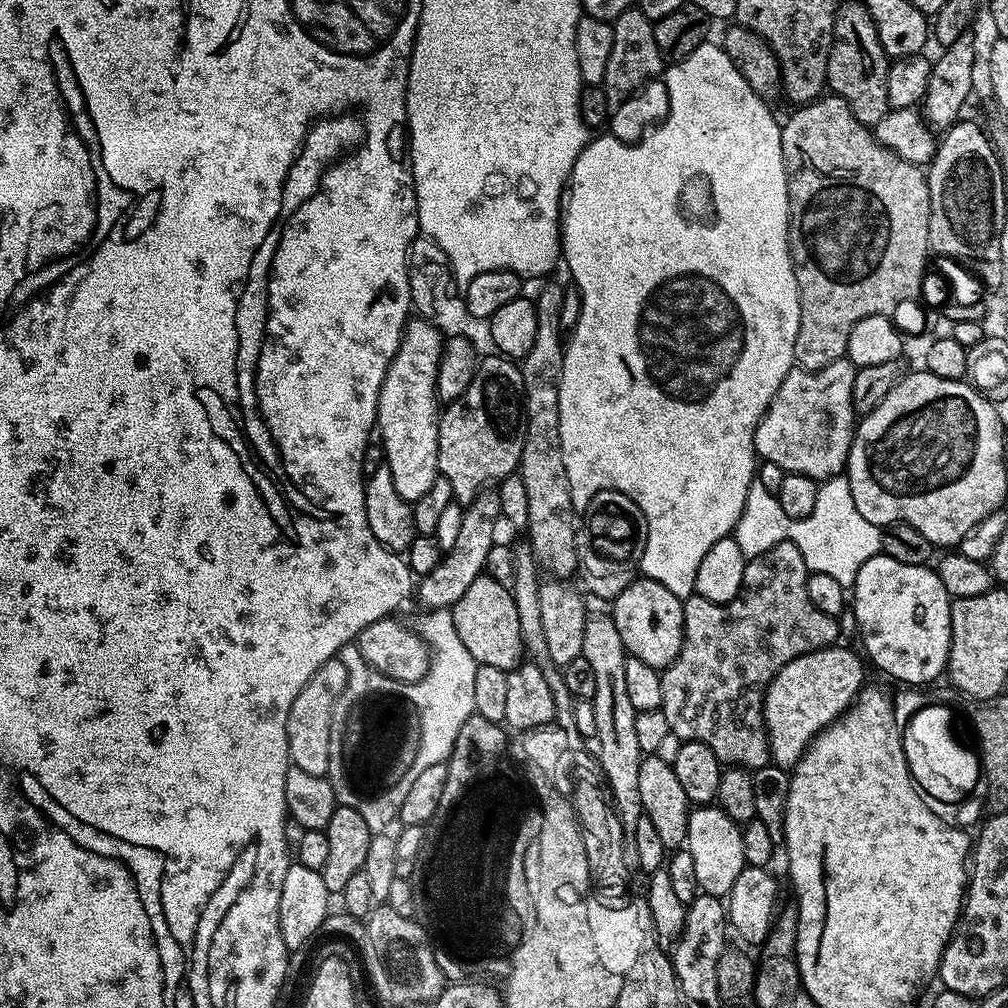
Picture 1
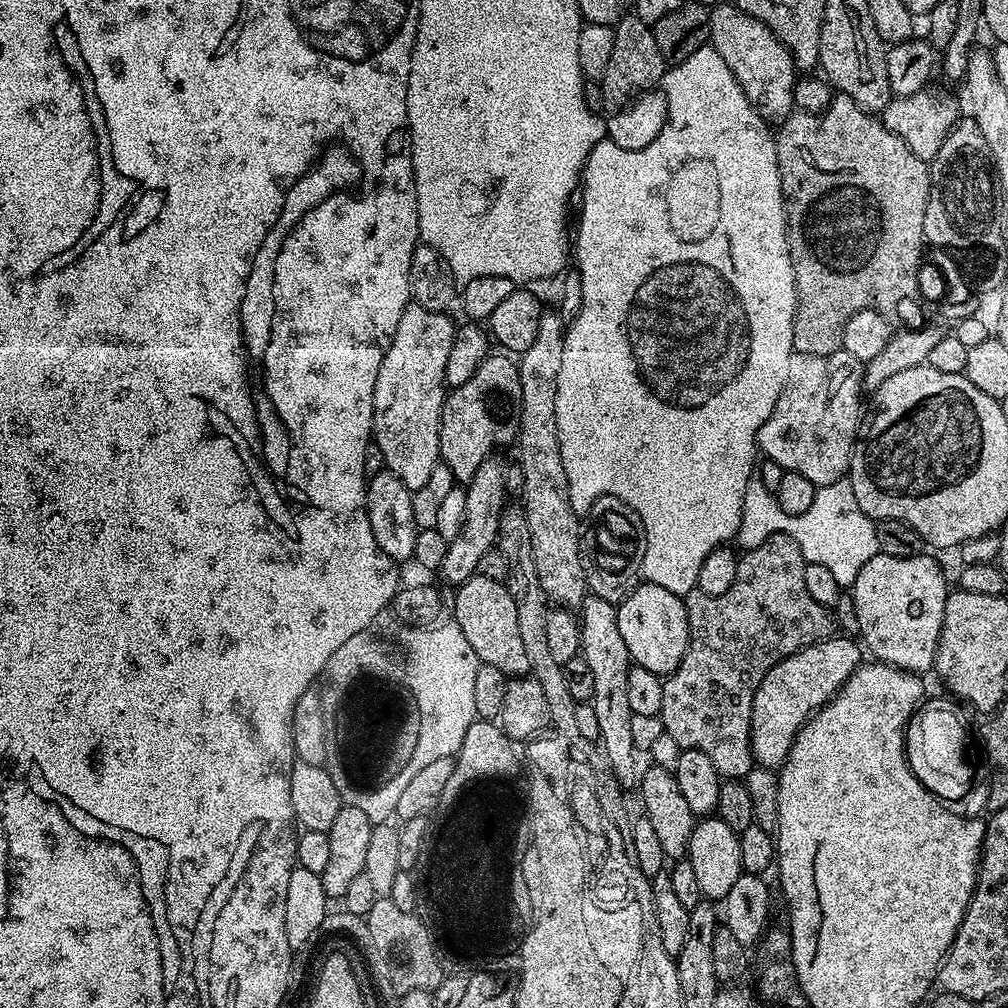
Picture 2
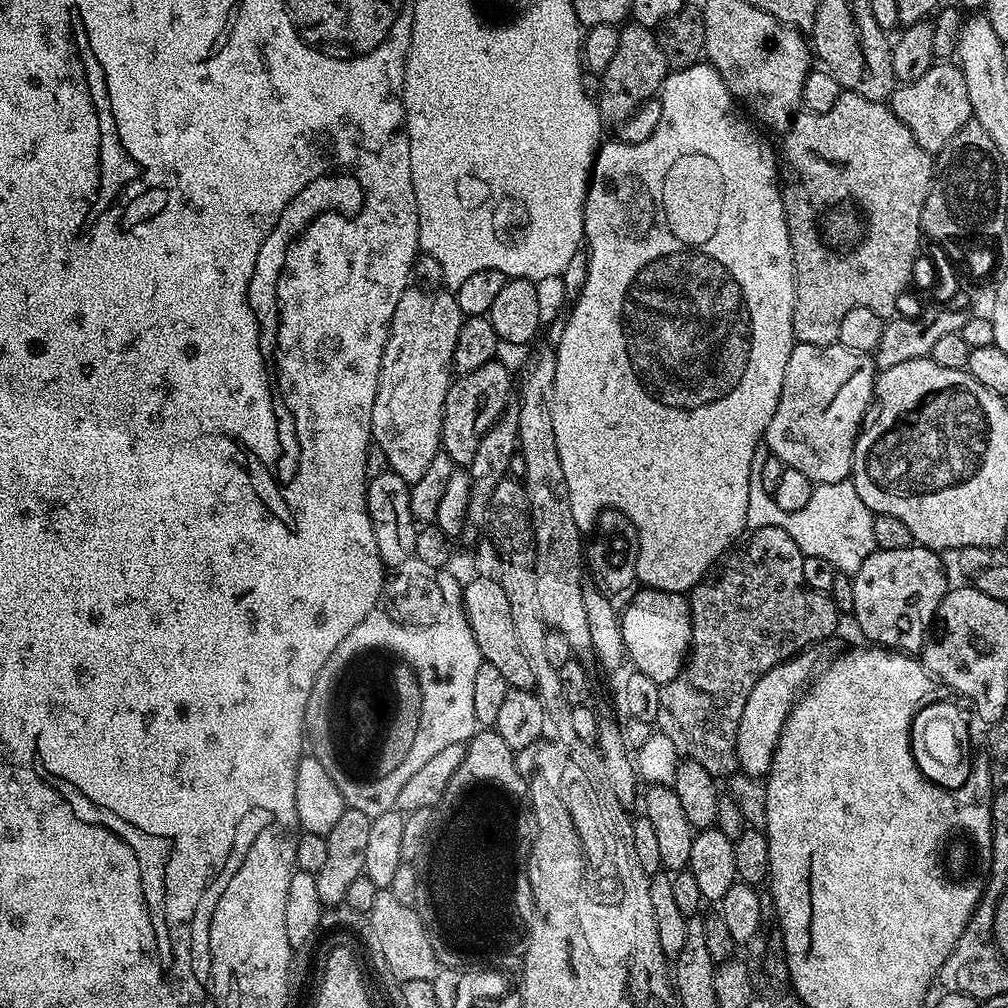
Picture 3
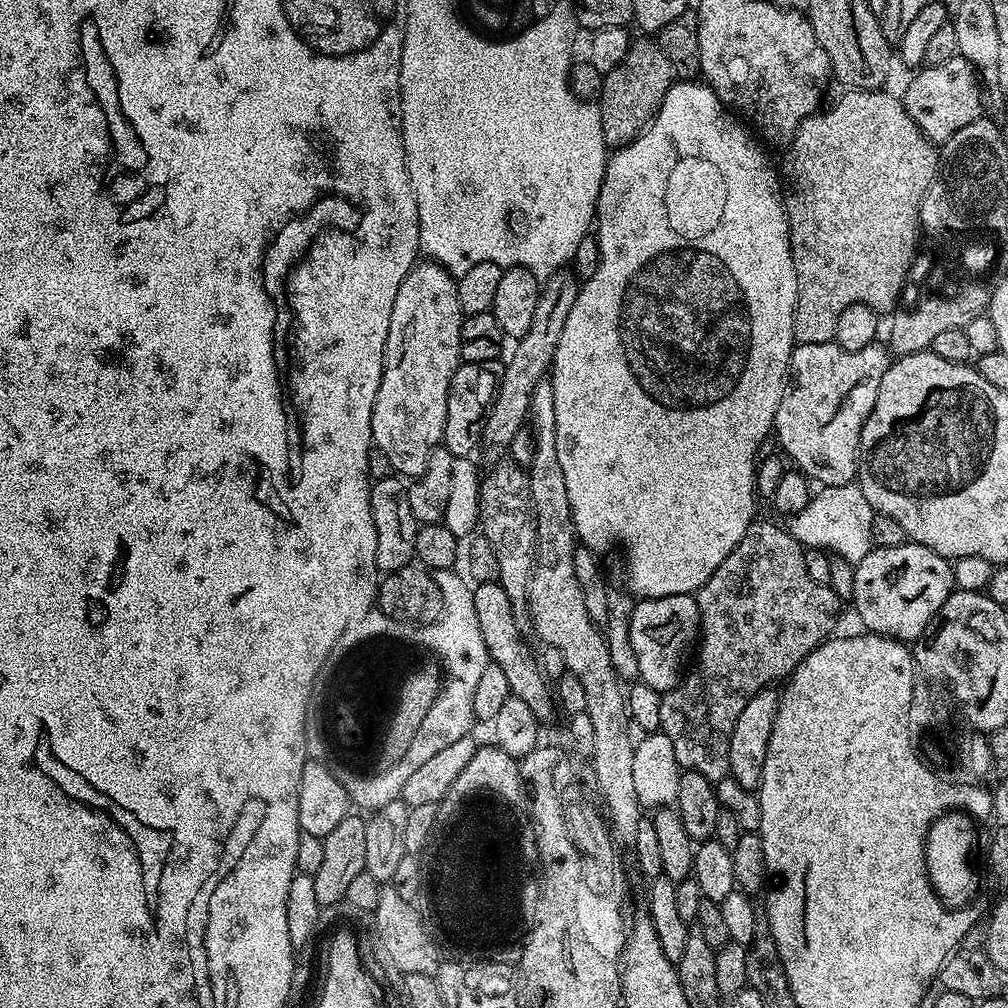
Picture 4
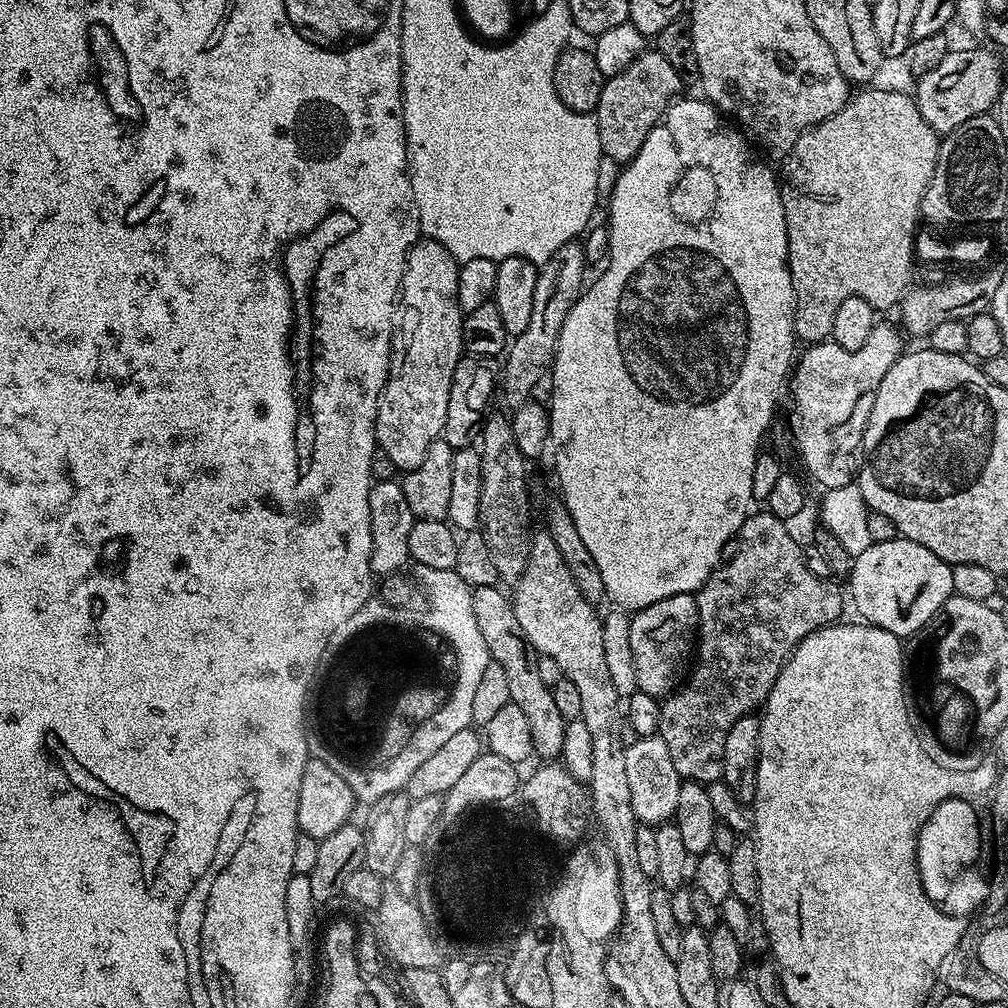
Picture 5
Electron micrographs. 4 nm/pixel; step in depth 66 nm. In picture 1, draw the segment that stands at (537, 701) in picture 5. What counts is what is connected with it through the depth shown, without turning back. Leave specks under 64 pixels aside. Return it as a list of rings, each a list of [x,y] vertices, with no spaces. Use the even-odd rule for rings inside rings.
[[[480,575],[467,587],[461,600],[450,611],[454,618],[454,630],[458,630],[458,638],[462,638],[466,650],[470,650],[470,658],[474,658],[477,664],[498,666],[509,673],[525,663],[523,634],[511,587],[496,582],[490,575]]]

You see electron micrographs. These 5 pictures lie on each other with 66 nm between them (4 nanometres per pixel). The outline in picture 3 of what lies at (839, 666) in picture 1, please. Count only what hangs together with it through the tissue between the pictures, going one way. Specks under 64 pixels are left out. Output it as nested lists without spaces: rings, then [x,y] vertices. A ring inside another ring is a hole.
[[[824,646],[805,648],[796,656],[766,670],[766,674],[754,682],[754,690],[750,690],[750,698],[746,698],[746,706],[742,706],[742,719],[738,721],[736,766],[739,771],[757,778],[767,777],[790,710],[796,705],[797,699],[804,695],[808,685],[824,671],[829,660],[830,655]]]

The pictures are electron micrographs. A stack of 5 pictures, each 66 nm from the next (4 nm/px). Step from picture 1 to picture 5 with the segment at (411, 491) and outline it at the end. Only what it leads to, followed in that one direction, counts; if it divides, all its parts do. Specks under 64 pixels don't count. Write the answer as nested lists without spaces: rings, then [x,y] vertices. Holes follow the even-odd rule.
[[[421,238],[416,241],[415,246],[408,252],[406,266],[404,267],[404,277],[400,283],[400,294],[398,297],[398,315],[392,333],[392,357],[388,367],[388,381],[380,395],[380,405],[376,411],[376,443],[379,451],[388,455],[388,460],[394,467],[400,468],[401,473],[413,472],[418,466],[422,466],[422,458],[426,458],[426,450],[430,450],[430,442],[441,439],[444,423],[446,422],[446,406],[450,406],[450,382],[454,378],[454,366],[458,366],[464,346],[462,338],[462,326],[464,325],[464,316],[458,306],[458,274],[460,273],[460,264],[446,250],[444,246],[436,240]]]

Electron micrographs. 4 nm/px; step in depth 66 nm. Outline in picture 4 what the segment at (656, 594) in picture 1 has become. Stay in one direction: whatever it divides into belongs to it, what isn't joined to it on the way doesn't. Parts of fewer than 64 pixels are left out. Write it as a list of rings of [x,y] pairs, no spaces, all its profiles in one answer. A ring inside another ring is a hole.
[[[695,595],[641,599],[633,607],[632,614],[628,617],[628,625],[630,646],[634,646],[634,654],[638,657],[639,683],[662,694],[676,687],[685,671],[684,659],[688,656],[688,647],[691,644],[693,647],[698,640],[700,611]]]

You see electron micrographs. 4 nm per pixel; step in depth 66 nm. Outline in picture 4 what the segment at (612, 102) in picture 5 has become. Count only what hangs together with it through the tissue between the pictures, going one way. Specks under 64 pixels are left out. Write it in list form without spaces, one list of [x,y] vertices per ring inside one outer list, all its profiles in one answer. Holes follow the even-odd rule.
[[[652,38],[633,39],[626,50],[626,58],[614,66],[614,70],[603,73],[604,85],[598,97],[602,134],[609,146],[631,144],[652,122],[660,104],[674,83],[674,73],[666,54],[662,54],[659,43]]]

